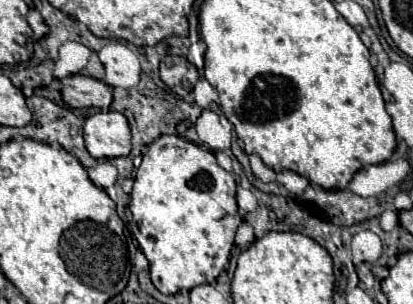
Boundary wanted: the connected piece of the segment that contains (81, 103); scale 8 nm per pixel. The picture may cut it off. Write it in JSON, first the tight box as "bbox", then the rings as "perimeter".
{"bbox":[61,74,113,108],"perimeter":[[[77,74],[71,78],[63,78],[61,84],[63,100],[71,108],[109,108],[109,104],[113,102],[113,88],[97,78]]]}

